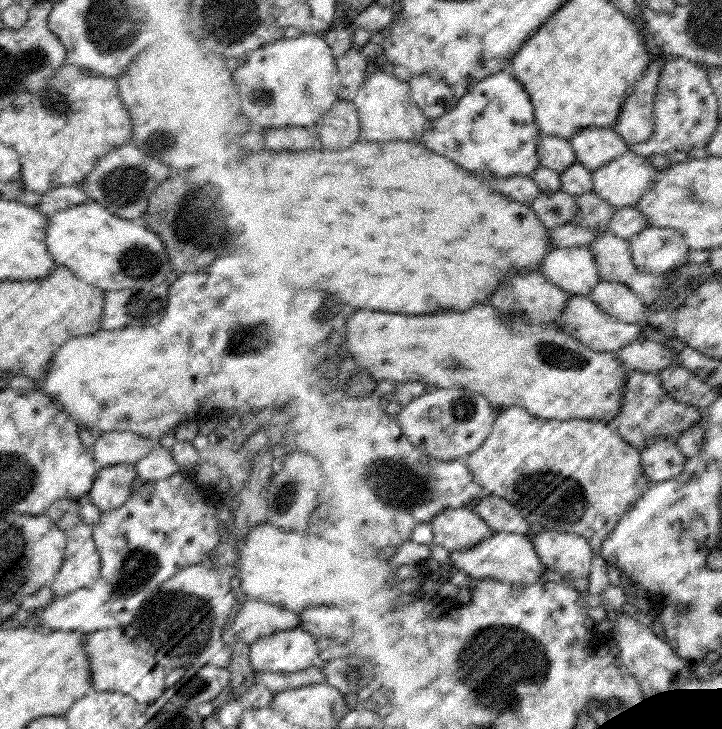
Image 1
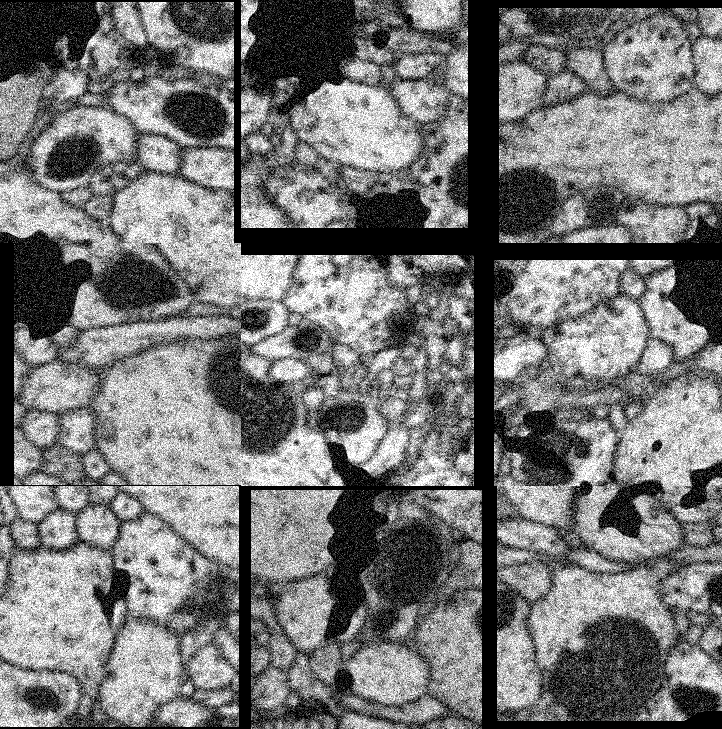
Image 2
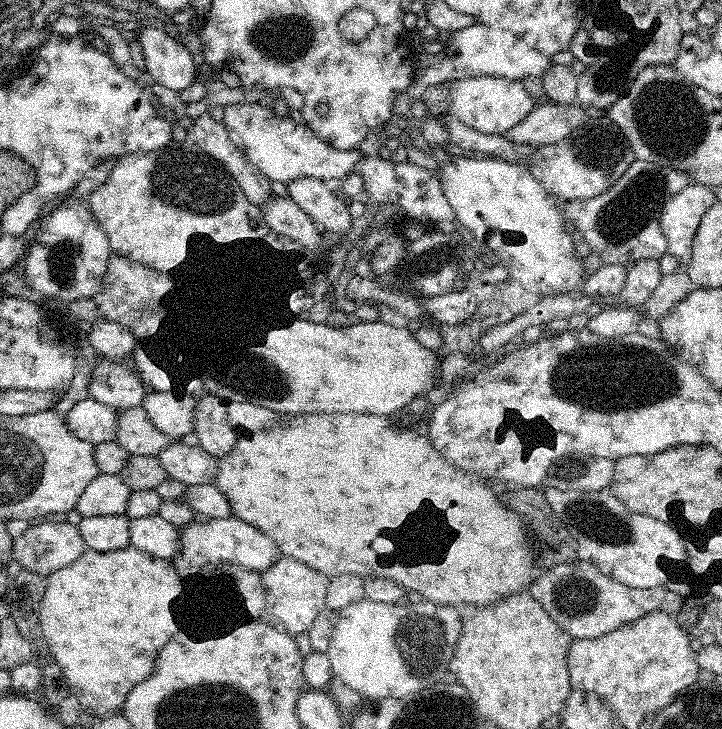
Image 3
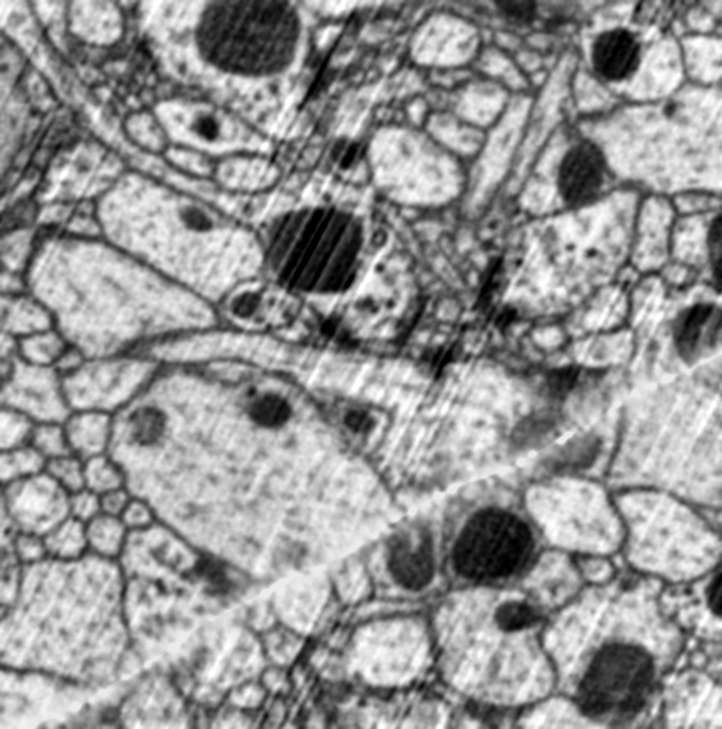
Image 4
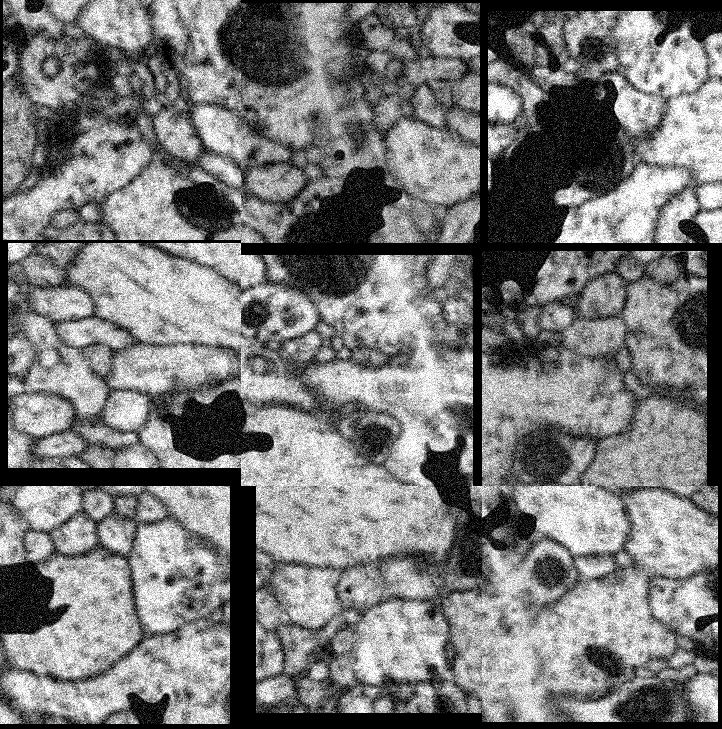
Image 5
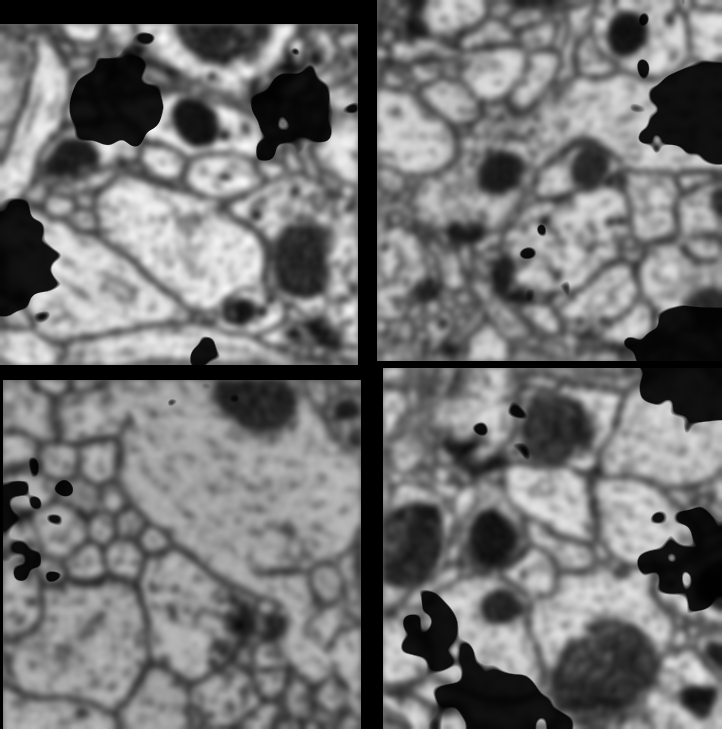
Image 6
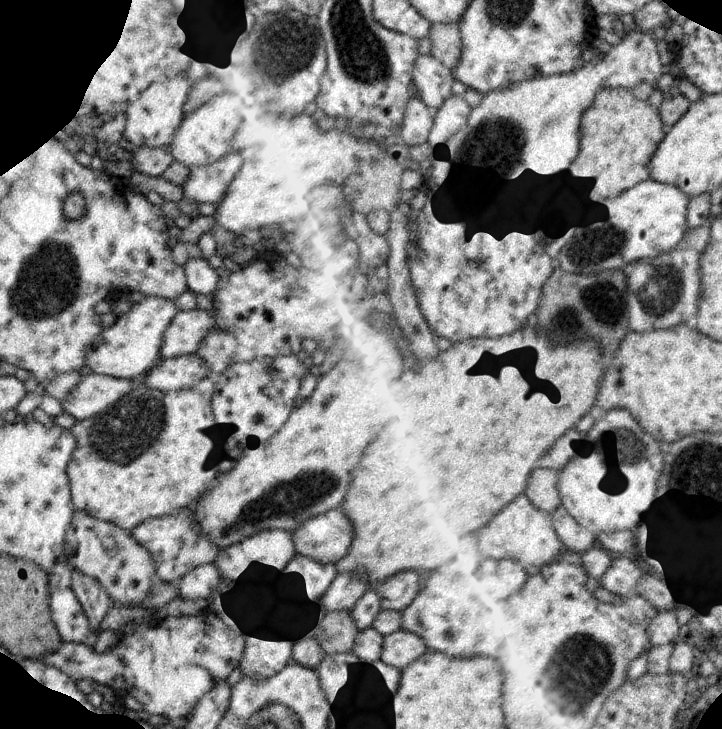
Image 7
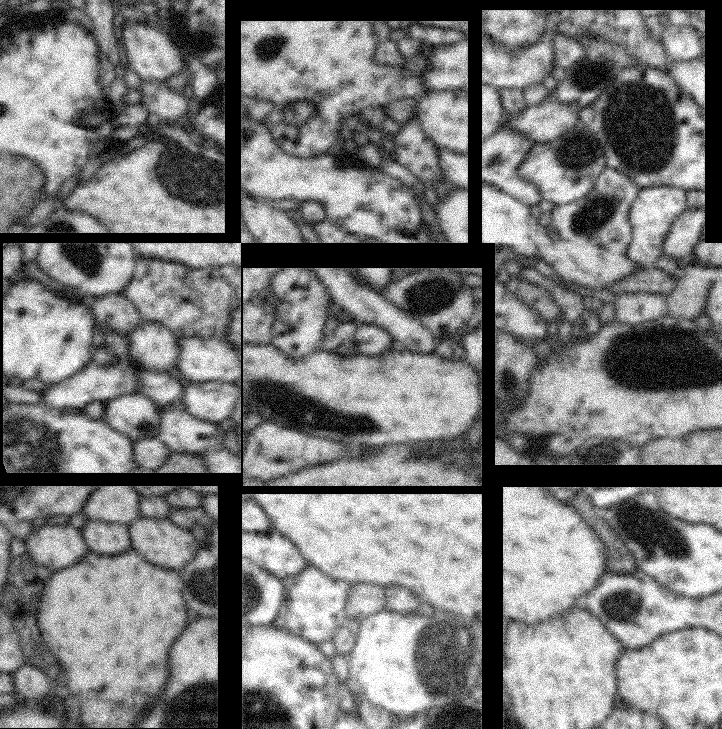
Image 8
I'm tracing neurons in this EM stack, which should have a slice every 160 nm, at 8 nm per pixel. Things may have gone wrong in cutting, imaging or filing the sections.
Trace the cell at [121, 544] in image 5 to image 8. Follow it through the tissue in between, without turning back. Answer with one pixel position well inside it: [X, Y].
[162, 543]

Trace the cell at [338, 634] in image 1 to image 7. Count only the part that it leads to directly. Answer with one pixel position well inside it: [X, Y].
[207, 183]

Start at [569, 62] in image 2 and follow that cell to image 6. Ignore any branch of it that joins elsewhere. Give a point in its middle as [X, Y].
[590, 62]

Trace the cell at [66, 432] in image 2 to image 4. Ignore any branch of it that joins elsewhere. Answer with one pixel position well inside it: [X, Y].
[87, 434]

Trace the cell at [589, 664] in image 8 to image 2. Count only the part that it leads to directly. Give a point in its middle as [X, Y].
[473, 639]

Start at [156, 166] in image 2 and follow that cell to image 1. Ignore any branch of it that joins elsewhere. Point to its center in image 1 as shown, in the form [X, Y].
[501, 517]

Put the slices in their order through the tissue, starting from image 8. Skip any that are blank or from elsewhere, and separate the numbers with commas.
8, 3, 7, 1, 5, 4, 6, 2

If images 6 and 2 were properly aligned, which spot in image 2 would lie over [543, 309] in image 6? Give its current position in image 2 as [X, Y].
[553, 345]

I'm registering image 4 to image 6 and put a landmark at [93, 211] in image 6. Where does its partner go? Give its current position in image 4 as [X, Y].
[100, 209]

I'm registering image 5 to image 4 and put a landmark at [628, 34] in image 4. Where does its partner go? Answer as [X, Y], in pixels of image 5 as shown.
[643, 30]

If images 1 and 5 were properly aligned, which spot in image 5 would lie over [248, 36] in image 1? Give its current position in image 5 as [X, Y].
[433, 691]

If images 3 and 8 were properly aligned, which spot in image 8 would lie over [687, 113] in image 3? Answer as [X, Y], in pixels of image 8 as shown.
[652, 117]

